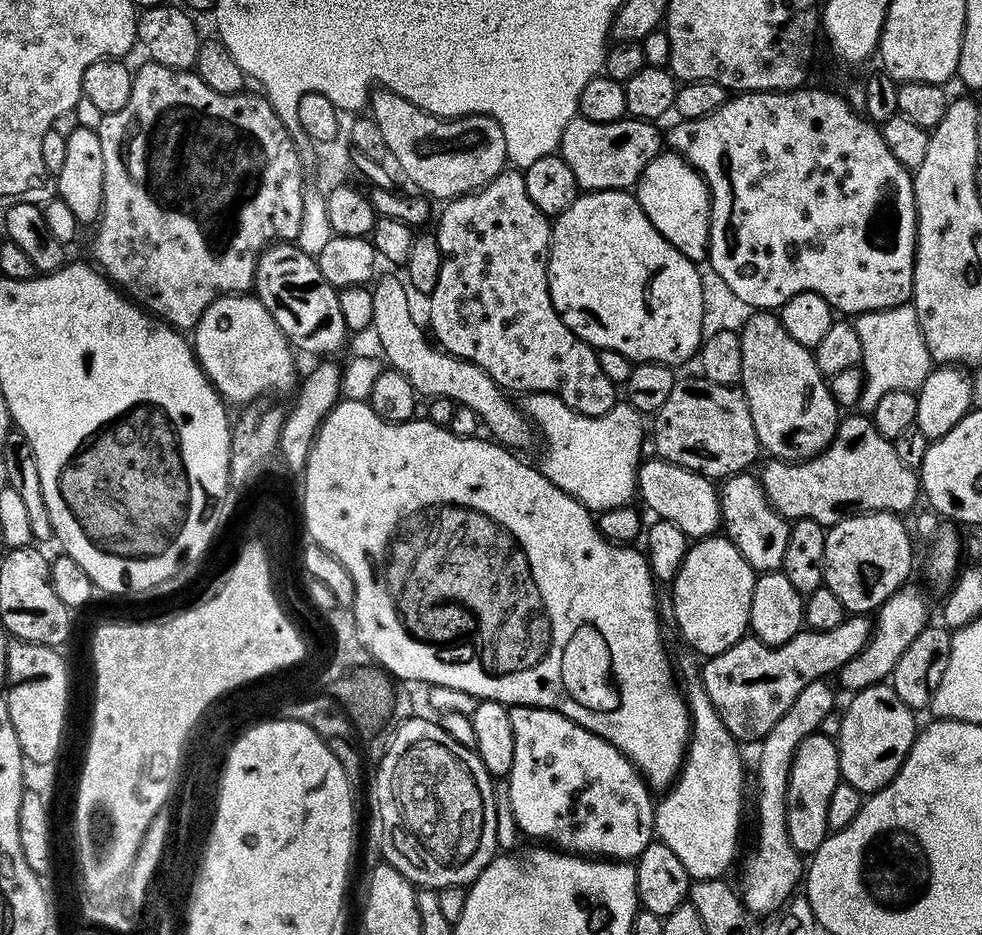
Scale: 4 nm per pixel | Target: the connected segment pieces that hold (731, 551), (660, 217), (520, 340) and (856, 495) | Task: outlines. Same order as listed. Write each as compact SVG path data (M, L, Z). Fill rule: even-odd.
M713 534L697 539L688 549L682 570L678 570L676 579L670 584L672 612L676 615L682 639L704 658L722 654L745 639L756 577L757 573L727 535Z
M671 150L661 151L636 181L634 195L654 230L658 230L674 250L693 262L707 261L712 197L708 195L707 182L696 167Z
M512 166L505 167L504 171L499 172L485 188L479 188L476 192L468 192L465 196L460 196L456 200L449 200L441 208L444 209L441 212L439 209L438 212L440 225L434 228L434 235L438 246L442 250L442 274L438 274L438 286L434 286L431 296L427 297L426 300L428 320L432 323L433 333L431 332L431 335L434 340L434 335L436 335L437 341L435 340L435 343L443 351L455 356L456 359L469 360L471 364L478 366L494 383L500 385L509 393L549 392L558 398L562 398L562 402L566 402L566 406L570 406L575 412L581 412L583 416L601 416L609 412L618 402L617 385L612 384L610 378L606 378L606 374L602 374L602 366L598 366L598 358L596 357L597 349L587 344L585 340L578 339L568 329L566 322L562 322L558 310L554 310L552 305L550 290L548 289L548 257L552 243L552 224L549 217L544 216L542 210L538 210L538 206L534 206L534 202L530 202L530 194L526 194L523 171Z
M864 414L845 415L832 441L817 456L795 462L772 458L767 462L758 472L759 482L773 510L792 522L813 520L831 526L849 514L905 514L922 496L917 473L902 466L892 441L882 438Z

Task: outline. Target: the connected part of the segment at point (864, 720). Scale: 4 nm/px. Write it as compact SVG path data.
M885 682L875 684L866 690L855 693L851 697L848 709L843 709L842 728L838 737L838 747L840 749L840 774L843 783L854 786L859 792L871 794L877 792L879 788L885 788L894 777L900 773L900 767L908 751L912 749L912 743L916 741L918 727L916 728L917 713L898 698L898 694L892 688L891 683Z

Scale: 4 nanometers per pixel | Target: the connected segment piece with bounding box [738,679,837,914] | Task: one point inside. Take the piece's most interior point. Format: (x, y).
(771, 871)

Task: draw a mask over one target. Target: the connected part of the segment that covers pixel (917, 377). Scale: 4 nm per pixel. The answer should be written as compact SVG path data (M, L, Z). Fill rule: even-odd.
M911 303L862 312L855 317L854 323L858 330L858 342L862 342L860 364L864 373L864 389L858 405L861 413L871 414L874 406L878 406L878 398L890 394L890 390L916 392L922 382L926 382L934 370L934 361L926 346L926 338L922 338L922 326Z

